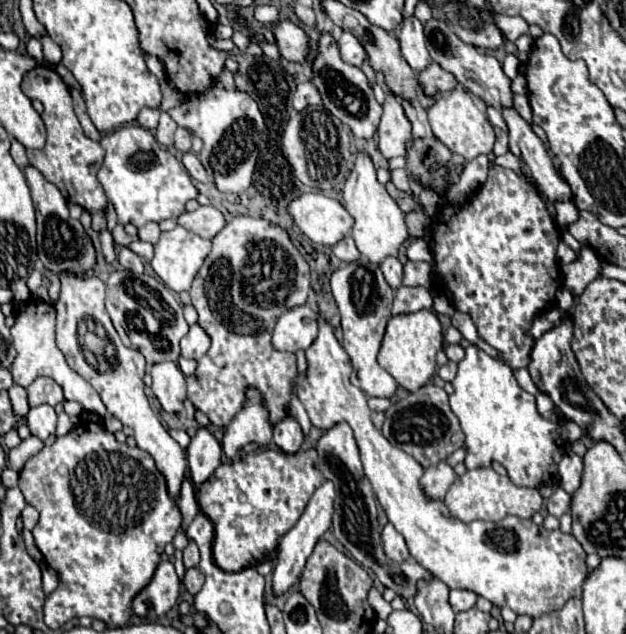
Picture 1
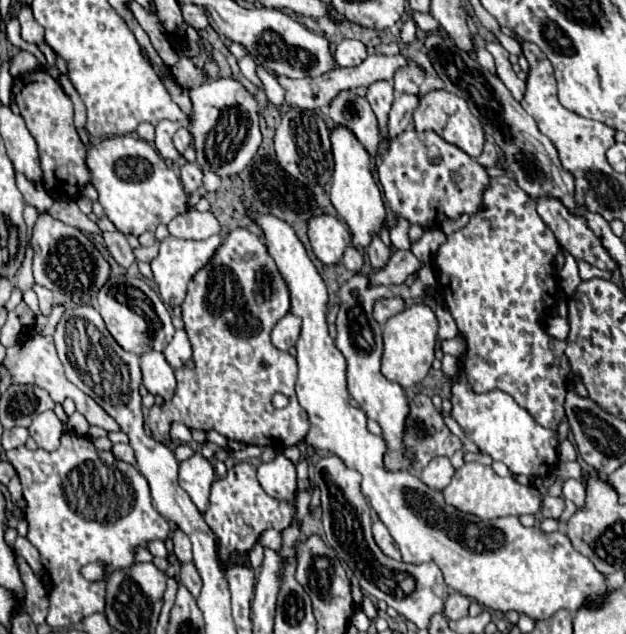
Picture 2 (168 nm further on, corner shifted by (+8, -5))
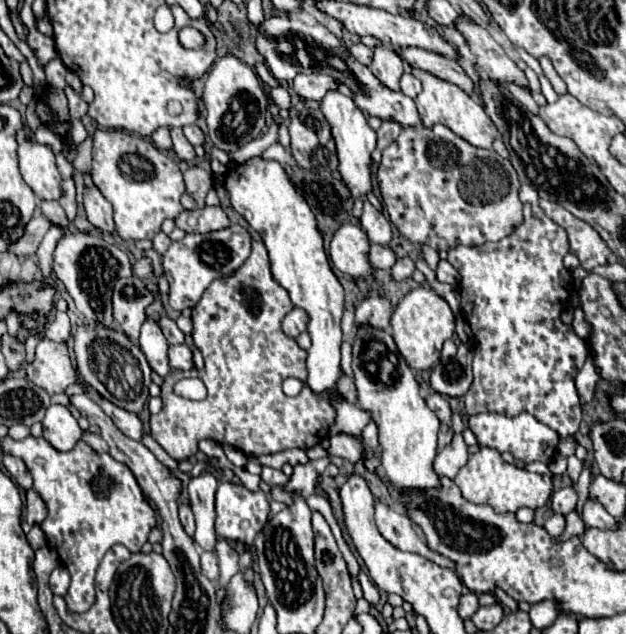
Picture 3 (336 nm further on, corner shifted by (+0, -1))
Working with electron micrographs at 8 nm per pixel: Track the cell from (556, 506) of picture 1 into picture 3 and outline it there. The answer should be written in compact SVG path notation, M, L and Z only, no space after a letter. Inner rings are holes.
M564 486L552 494L552 510L556 514L566 516L568 512L572 512L576 508L576 502L578 502L578 494L576 494L574 486Z

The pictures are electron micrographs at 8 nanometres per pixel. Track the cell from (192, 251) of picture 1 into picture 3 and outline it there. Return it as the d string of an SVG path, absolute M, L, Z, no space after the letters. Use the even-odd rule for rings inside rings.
M238 224L208 234L186 234L182 240L172 242L162 256L164 274L170 284L170 306L178 312L182 312L184 308L192 308L216 278L230 276L244 264L244 260L250 256L250 242L252 238L248 230Z

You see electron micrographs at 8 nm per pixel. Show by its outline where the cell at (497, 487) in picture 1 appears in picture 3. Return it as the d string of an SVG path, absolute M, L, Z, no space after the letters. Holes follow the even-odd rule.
M482 446L476 454L470 456L466 466L460 468L454 482L462 490L462 496L474 504L490 504L496 512L516 512L518 508L540 508L548 502L552 494L552 478L548 474L534 474L524 468L516 468L502 460L500 452L488 446Z

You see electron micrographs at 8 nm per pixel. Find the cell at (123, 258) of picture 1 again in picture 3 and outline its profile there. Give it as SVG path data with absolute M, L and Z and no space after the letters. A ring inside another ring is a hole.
M84 186L84 208L88 214L88 220L106 232L114 232L114 220L112 220L112 204L102 196L102 192L96 186Z

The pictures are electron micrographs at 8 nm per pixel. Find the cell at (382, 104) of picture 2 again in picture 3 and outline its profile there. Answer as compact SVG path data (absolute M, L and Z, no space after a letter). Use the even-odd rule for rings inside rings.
M378 44L374 48L374 62L370 70L374 72L374 76L378 76L378 80L382 80L382 84L400 90L400 76L404 74L404 62L396 48Z

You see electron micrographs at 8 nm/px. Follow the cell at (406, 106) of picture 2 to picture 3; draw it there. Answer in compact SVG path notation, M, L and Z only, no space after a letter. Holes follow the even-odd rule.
M382 122L382 126L378 128L378 144L376 144L374 152L372 152L372 162L376 162L376 164L380 162L382 150L386 146L390 146L398 138L400 132L402 132L402 126L400 124L386 124L386 122Z

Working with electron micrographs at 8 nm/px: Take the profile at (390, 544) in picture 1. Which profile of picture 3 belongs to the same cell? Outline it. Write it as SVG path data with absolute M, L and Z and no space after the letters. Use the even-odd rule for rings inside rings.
M378 498L374 500L374 516L376 516L376 526L380 534L394 544L400 550L416 552L424 558L434 558L434 552L428 548L424 536L418 532L418 528L412 524L412 520L404 512L396 512L382 504Z

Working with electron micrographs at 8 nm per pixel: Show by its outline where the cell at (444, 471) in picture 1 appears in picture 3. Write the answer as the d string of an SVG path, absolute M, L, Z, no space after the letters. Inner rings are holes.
M458 414L452 416L452 430L454 430L454 438L452 442L438 452L436 460L434 460L434 470L438 476L446 476L446 478L454 478L458 474L458 470L468 462L468 444L462 438L462 430L464 430L464 422Z

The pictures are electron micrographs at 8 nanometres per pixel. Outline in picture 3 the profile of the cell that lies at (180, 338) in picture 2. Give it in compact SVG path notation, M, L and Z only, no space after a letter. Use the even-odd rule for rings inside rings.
M176 344L170 346L168 350L168 364L172 370L194 370L194 360L192 360L192 350L186 344Z

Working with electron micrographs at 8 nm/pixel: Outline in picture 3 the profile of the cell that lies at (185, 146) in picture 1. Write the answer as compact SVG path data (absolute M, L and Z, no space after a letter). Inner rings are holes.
M192 124L192 126L184 126L182 130L184 130L184 136L190 140L192 146L202 146L202 144L206 142L206 136L204 136L204 132L200 130L200 126Z

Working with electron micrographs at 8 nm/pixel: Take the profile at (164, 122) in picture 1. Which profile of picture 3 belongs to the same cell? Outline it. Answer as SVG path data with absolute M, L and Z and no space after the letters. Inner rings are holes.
M172 128L170 132L172 132L172 142L174 142L174 152L178 154L178 158L184 162L192 162L196 152L192 144L186 140L186 136L182 134L182 128Z

